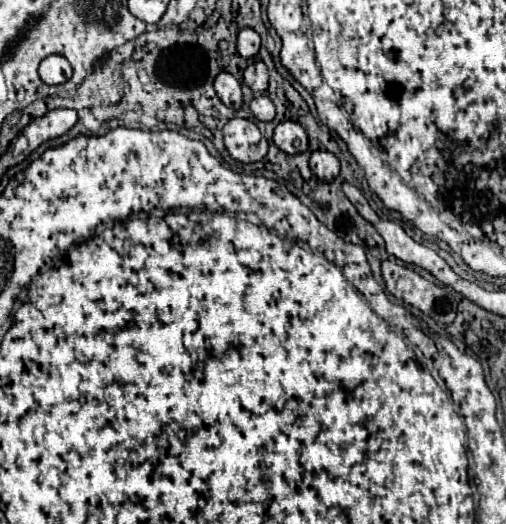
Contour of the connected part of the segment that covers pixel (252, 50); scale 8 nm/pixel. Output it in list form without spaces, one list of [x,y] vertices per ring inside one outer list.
[[[244,28],[238,34],[238,52],[242,58],[250,60],[258,54],[260,50],[260,36],[252,28]]]

